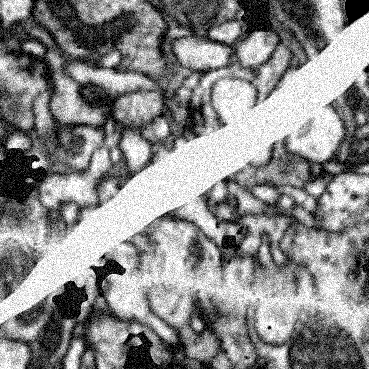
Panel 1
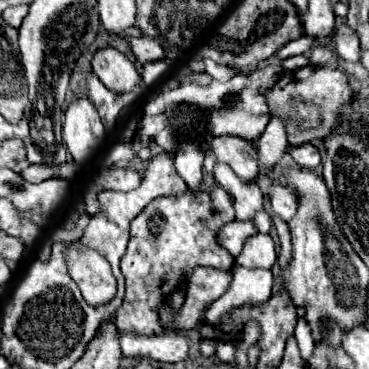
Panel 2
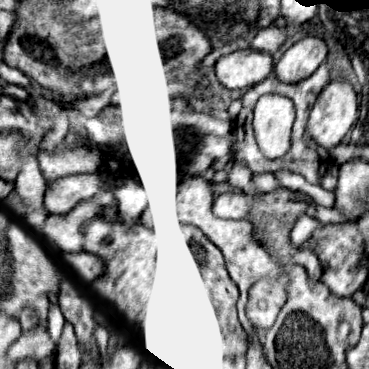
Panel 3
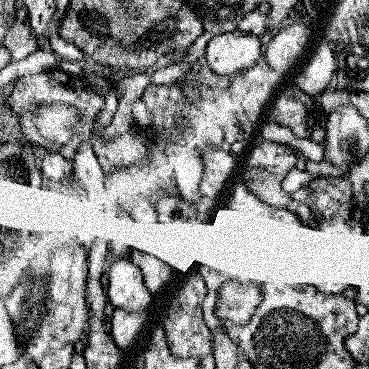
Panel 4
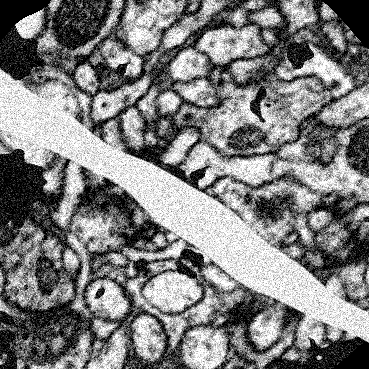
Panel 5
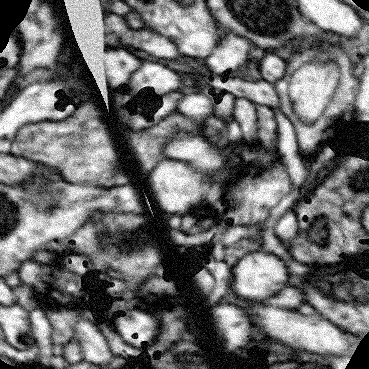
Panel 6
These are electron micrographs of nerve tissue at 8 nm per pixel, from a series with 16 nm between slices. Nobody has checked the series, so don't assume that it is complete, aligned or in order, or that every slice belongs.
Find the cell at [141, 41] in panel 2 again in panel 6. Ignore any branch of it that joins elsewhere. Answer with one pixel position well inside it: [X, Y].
[289, 298]

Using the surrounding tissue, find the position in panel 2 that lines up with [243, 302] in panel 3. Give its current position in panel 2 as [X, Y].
[117, 276]

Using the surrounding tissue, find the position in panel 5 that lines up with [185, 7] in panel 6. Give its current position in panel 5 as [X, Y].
[144, 1]

